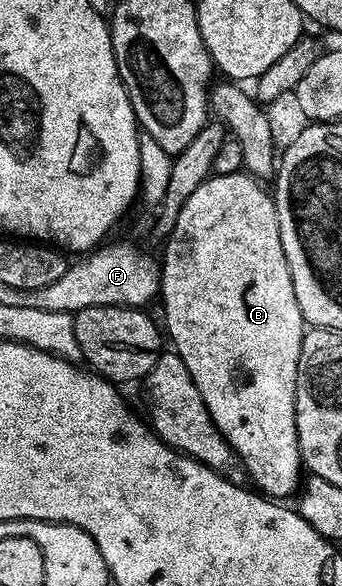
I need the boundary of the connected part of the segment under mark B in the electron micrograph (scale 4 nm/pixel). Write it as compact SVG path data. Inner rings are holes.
M246 172L237 174L215 174L210 178L206 178L201 184L201 188L197 188L197 192L193 192L193 196L189 196L189 200L185 200L185 208L181 208L181 216L177 216L177 224L173 228L171 237L166 239L163 250L163 258L161 257L161 303L163 302L163 314L167 317L167 326L165 322L165 334L173 345L174 353L181 356L181 360L185 360L185 368L189 368L189 376L193 376L193 384L197 384L197 392L201 392L201 400L205 400L205 408L209 408L209 416L213 416L213 424L221 432L221 436L225 436L225 440L230 444L231 450L235 453L236 459L241 463L246 477L252 478L254 489L258 493L272 500L287 500L287 497L294 495L301 486L301 475L304 473L303 457L299 455L299 441L297 440L297 428L295 427L295 385L297 384L297 372L299 371L299 357L301 356L301 344L303 343L303 335L305 333L305 323L303 321L303 313L297 304L297 296L293 292L293 280L289 272L289 264L285 260L285 252L281 248L281 236L279 235L279 221L277 220L277 208L275 207L275 199L272 191L267 190L262 181L258 178L252 178Z

